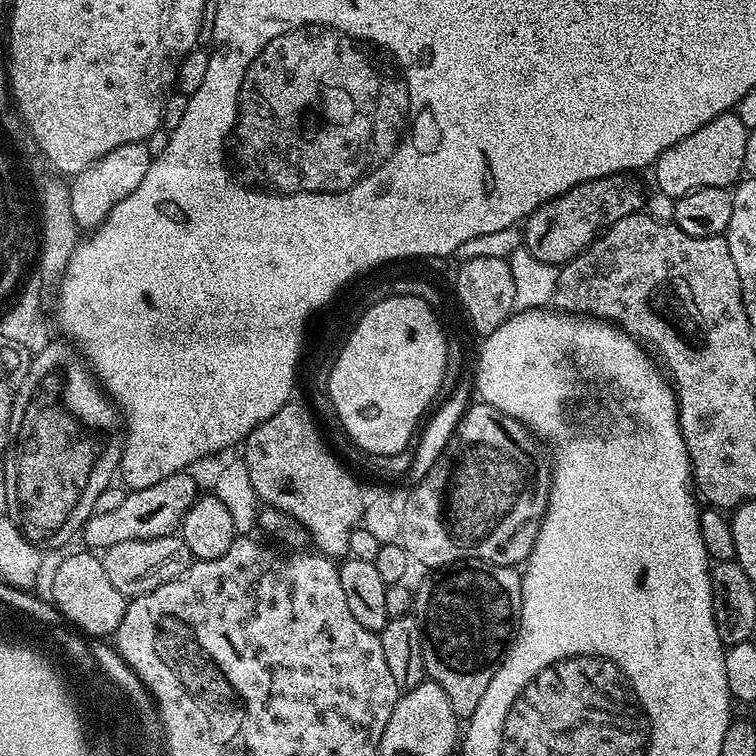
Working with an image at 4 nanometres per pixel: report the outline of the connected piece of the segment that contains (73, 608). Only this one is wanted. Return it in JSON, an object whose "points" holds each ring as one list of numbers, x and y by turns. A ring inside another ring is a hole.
{"points":[[91,551,76,552,68,556,56,568,52,576,51,603,57,613,69,620,73,629,88,638,108,638,122,622,126,598,110,582,104,569,104,561]]}

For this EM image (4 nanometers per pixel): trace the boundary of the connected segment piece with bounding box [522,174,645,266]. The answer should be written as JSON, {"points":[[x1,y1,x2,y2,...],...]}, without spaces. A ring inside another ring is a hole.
{"points":[[628,174,594,178,566,190,566,194,547,200,523,221,523,247,528,248,530,254,540,262,555,266,567,264,584,251,604,229,645,207,644,200,640,197,640,184,632,179,636,178]]}

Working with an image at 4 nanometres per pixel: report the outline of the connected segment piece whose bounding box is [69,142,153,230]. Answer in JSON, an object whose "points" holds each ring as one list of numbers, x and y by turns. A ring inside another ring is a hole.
{"points":[[147,143,127,144,110,150,102,158,98,158,86,170,71,177,70,203,73,206,74,218,80,230,94,230,134,190,138,190,138,182,146,178,146,170,152,165,153,156,148,153]]}

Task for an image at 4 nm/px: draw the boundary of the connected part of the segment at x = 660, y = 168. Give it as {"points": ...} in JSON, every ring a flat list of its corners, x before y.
{"points":[[735,111,724,112,694,130,694,134,670,146,654,165,656,184,660,187,661,194,679,198,699,188,731,189,744,172,743,158,748,132,748,127,742,122,742,118,736,116]]}

